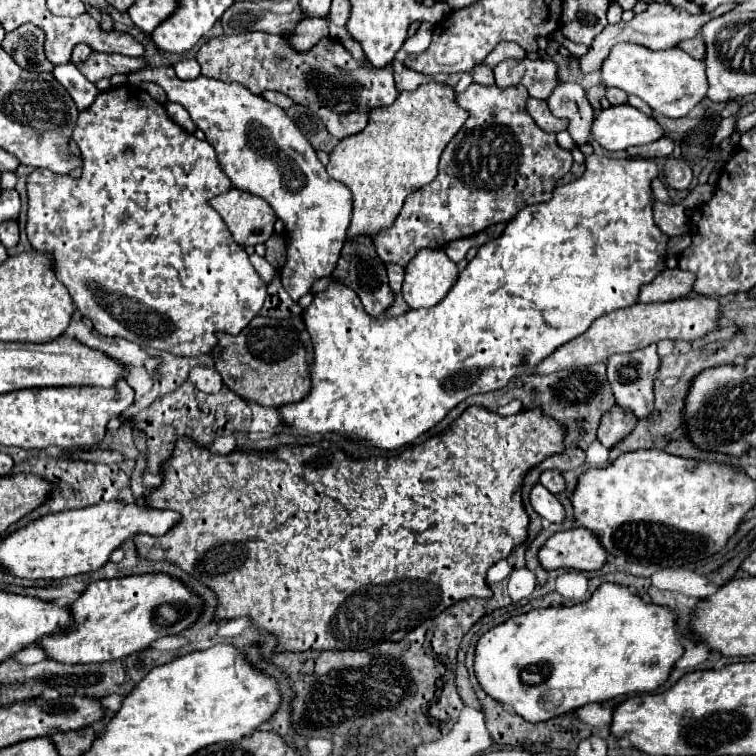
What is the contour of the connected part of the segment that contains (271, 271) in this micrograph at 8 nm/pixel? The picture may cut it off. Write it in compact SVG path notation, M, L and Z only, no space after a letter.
M257 253L251 255L251 263L255 265L255 271L259 273L259 277L261 277L267 285L269 285L269 283L273 281L273 277L277 275L277 269L275 269L275 267L265 259L265 257L259 257Z

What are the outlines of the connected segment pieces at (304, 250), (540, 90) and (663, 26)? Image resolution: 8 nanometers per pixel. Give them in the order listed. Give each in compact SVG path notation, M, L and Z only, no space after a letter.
M145 67L141 71L129 73L127 79L133 85L139 85L141 81L159 83L165 89L169 101L181 103L189 111L193 123L205 133L205 139L213 145L217 161L225 175L231 179L233 187L263 197L271 205L275 215L285 223L287 259L279 275L281 285L293 301L299 301L305 293L309 293L311 285L317 279L329 277L333 273L347 237L347 229L351 225L351 193L345 185L327 175L311 143L301 135L301 131L295 127L295 123L285 115L281 107L271 105L261 95L253 95L249 93L249 89L237 83L221 83L203 75L193 81L181 81L177 79L171 67Z
M507 59L493 67L495 85L507 89L511 85L523 85L531 97L547 99L557 87L557 65L545 59Z
M651 3L643 13L635 15L631 21L619 21L615 25L607 25L605 31L601 31L593 43L589 45L589 51L579 57L579 69L581 73L593 73L599 69L601 61L607 57L609 49L617 43L637 43L637 45L643 45L651 51L657 51L657 49L671 49L675 47L679 41L683 39L691 39L697 35L697 31L711 19L711 17L719 17L727 11L731 11L735 5L721 5L717 11L713 13L701 13L701 15L691 15L687 11L681 11L681 9L675 9L671 5L661 5L661 3Z

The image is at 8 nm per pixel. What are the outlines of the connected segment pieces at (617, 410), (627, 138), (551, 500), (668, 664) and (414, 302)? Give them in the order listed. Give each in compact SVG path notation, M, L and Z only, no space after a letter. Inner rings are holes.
M615 403L613 409L605 413L605 417L601 417L597 437L607 449L611 449L617 441L621 441L625 435L631 433L635 423L637 423L637 417L633 417L633 413L629 413L627 409L621 409L621 405Z
M631 105L607 107L595 115L593 139L607 151L621 151L633 145L647 145L663 137L663 127Z
M541 483L533 485L531 487L531 493L529 493L529 501L531 501L531 507L541 515L545 517L547 521L551 523L561 523L563 517L565 517L565 511L563 511L563 505L557 501L557 497L553 493L549 493Z
M603 583L585 601L571 607L533 609L515 615L479 637L475 647L475 677L481 689L503 705L511 705L517 715L529 723L547 721L551 717L575 711L587 703L609 701L627 693L649 693L667 681L673 663L683 655L683 647L675 635L675 613L667 607L645 603L623 585ZM521 671L537 671L545 681L527 685L521 681Z
M421 249L405 267L403 299L411 309L437 305L457 281L457 265L443 249Z

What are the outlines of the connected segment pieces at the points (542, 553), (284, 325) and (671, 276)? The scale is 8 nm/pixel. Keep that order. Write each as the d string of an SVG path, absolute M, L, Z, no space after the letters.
M569 529L551 535L539 549L539 563L543 569L575 569L575 571L597 571L603 567L607 551L601 549L597 537L583 529Z
M255 317L239 335L217 333L213 361L225 387L249 403L277 407L301 401L309 393L309 365L313 361L313 347L301 317Z
M665 269L661 271L649 285L641 287L639 301L641 303L657 303L657 301L673 301L691 293L693 289L693 273L681 269Z

